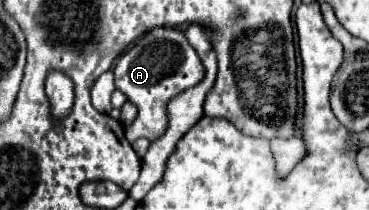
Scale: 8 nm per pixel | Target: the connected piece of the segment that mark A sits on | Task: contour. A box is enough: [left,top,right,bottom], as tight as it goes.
[113,26,205,142]

